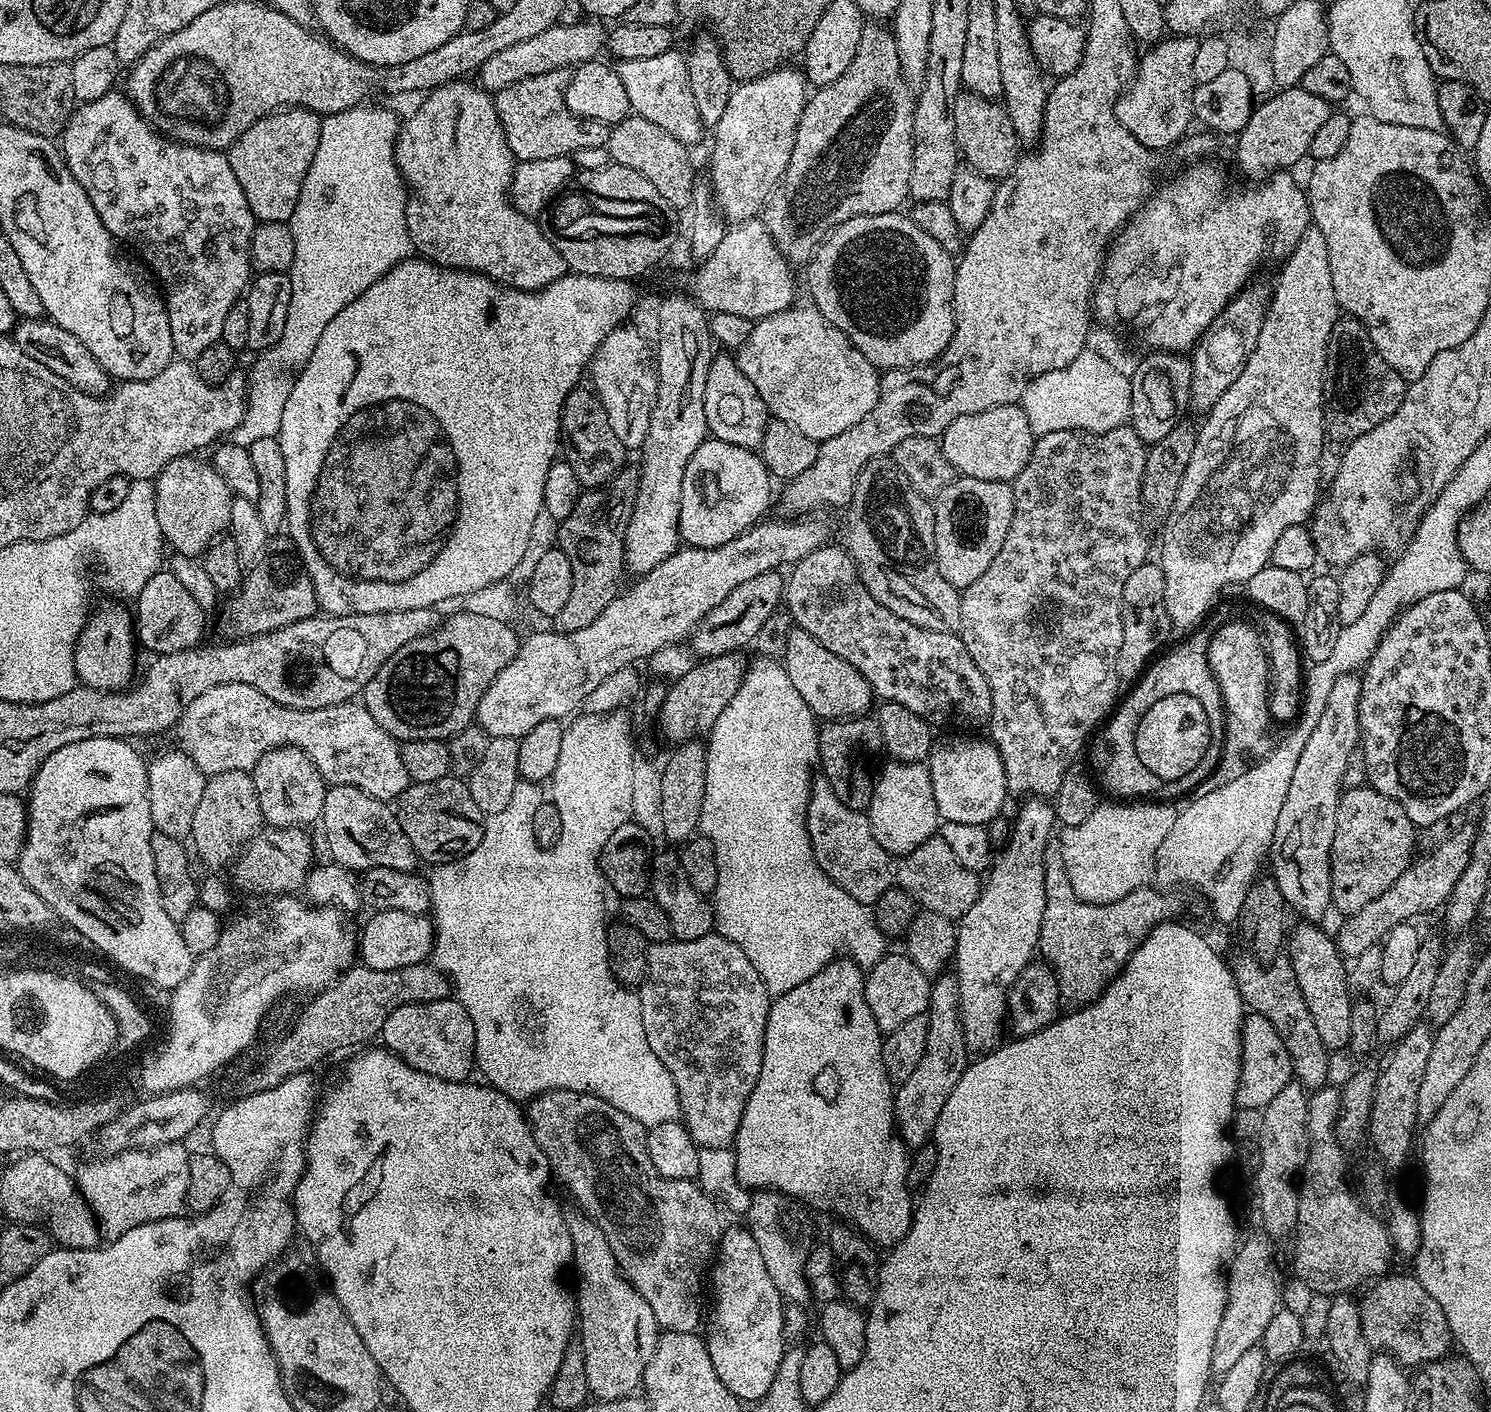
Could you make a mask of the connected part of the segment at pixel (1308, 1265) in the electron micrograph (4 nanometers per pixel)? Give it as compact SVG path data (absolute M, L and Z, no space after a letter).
M1332 1086L1321 1089L1324 1120L1328 1125L1320 1137L1313 1137L1309 1143L1307 1162L1301 1172L1299 1183L1298 1222L1294 1233L1294 1272L1299 1280L1312 1294L1328 1297L1351 1292L1356 1286L1379 1279L1385 1275L1392 1260L1392 1239L1389 1237L1387 1225L1373 1212L1365 1207L1363 1201L1352 1192L1348 1182L1348 1162L1346 1150L1337 1141L1335 1122L1340 1110L1339 1091Z

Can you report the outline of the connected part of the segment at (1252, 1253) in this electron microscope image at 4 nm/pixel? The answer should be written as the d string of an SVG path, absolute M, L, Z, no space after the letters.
M1267 1234L1259 1235L1250 1237L1245 1244L1243 1241L1235 1249L1226 1268L1226 1279L1228 1281L1226 1310L1222 1310L1222 1323L1218 1325L1218 1334L1214 1334L1214 1354L1210 1354L1212 1376L1216 1378L1226 1374L1226 1370L1230 1370L1230 1366L1234 1366L1236 1359L1246 1350L1259 1345L1262 1334L1266 1334L1266 1326L1270 1322L1270 1318L1274 1318L1274 1314L1280 1311L1282 1307L1280 1295L1284 1292L1284 1276L1280 1273L1279 1262L1276 1261L1276 1248L1272 1245L1275 1243L1273 1237Z

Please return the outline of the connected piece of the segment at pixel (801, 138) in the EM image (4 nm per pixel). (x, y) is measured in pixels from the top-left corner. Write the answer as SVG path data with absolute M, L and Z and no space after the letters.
M869 23L862 42L858 42L854 62L846 66L846 74L833 84L817 87L809 95L798 122L790 162L764 205L762 219L766 230L789 264L807 265L818 245L842 222L855 216L895 212L903 200L909 199L913 107L914 92L900 73L898 46L891 31L879 23Z

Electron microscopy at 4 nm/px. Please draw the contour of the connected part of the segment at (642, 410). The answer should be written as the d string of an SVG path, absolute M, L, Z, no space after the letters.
M628 327L616 328L598 346L592 355L590 384L606 410L606 418L610 418L610 427L618 434L618 442L625 450L640 450L646 442L646 430L650 430L650 414L656 401L656 370L650 359L649 341L644 341L638 329Z

